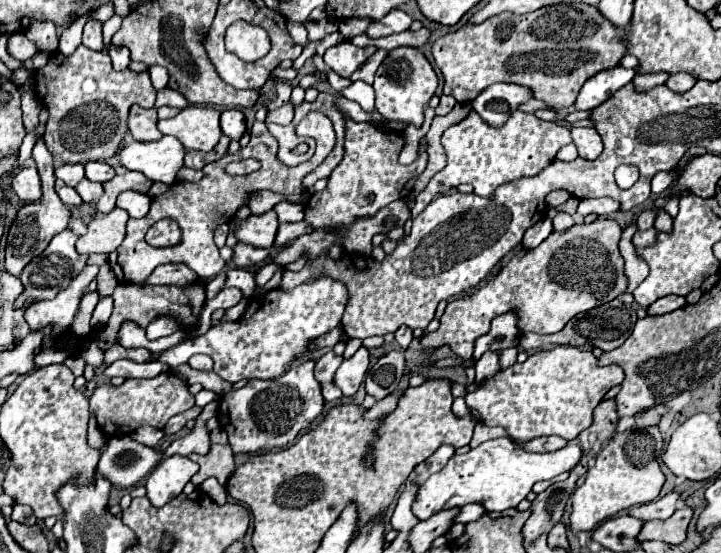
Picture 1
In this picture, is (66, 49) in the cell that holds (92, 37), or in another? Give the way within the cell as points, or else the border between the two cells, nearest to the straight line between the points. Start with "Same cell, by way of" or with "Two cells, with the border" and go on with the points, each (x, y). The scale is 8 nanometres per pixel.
Two cells, with the border (82, 45), (82, 33), (84, 33), (84, 27), (90, 18)

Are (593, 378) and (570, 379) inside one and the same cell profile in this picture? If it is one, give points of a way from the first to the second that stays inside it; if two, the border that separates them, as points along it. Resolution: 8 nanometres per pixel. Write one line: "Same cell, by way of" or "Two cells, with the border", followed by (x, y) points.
Same cell, by way of (581, 386)

